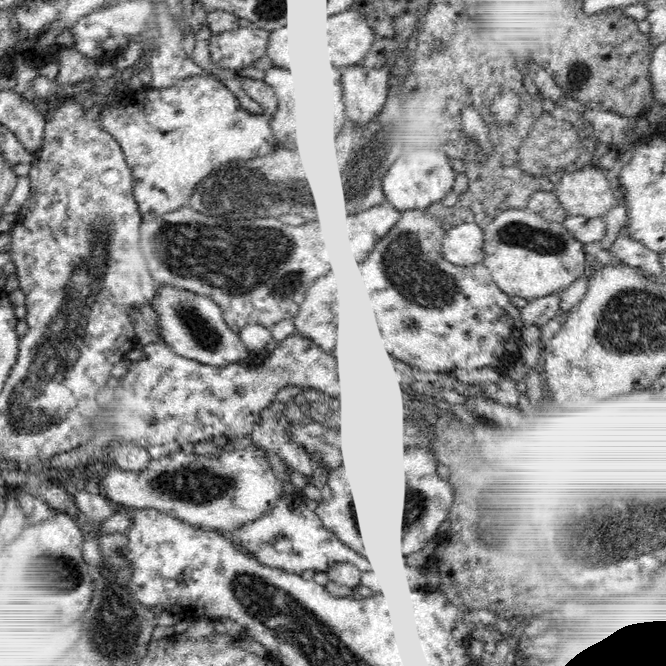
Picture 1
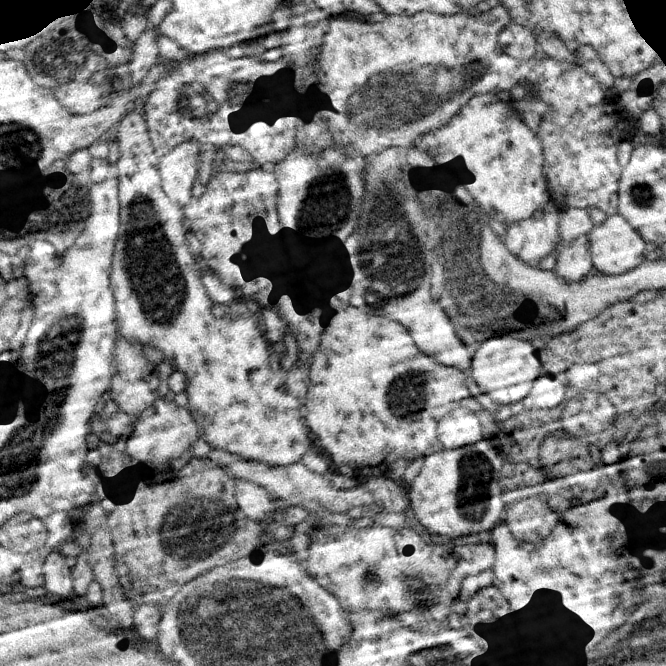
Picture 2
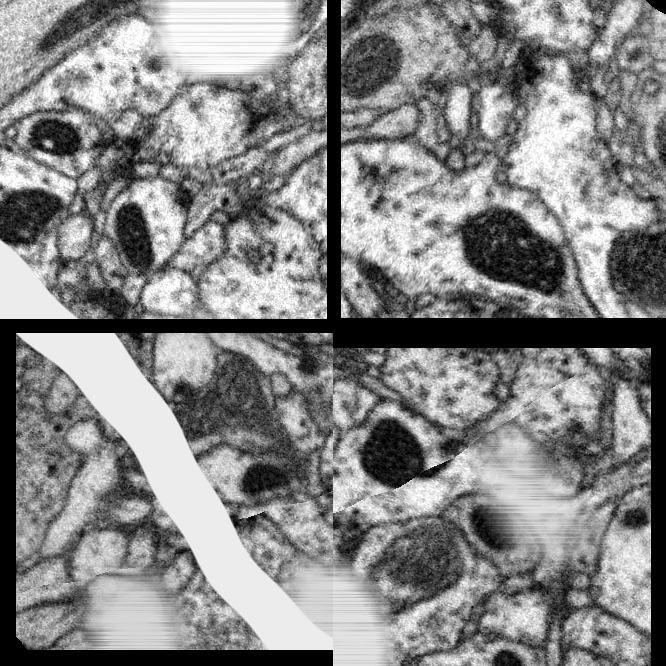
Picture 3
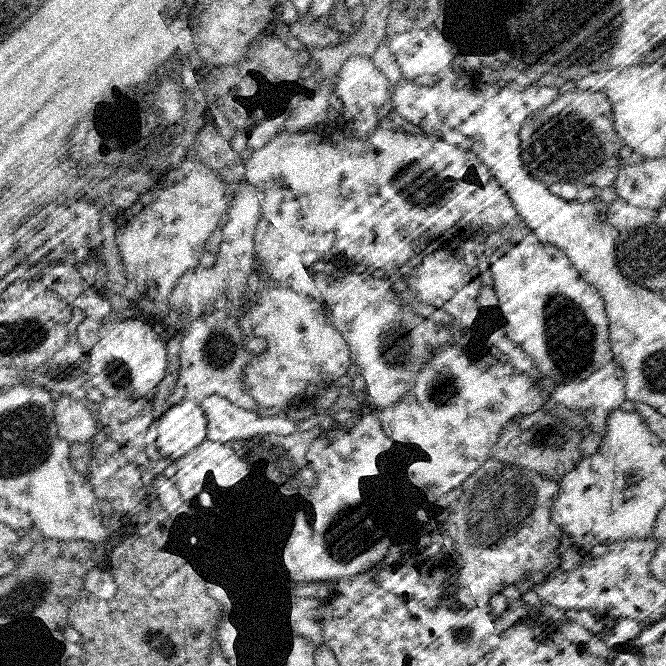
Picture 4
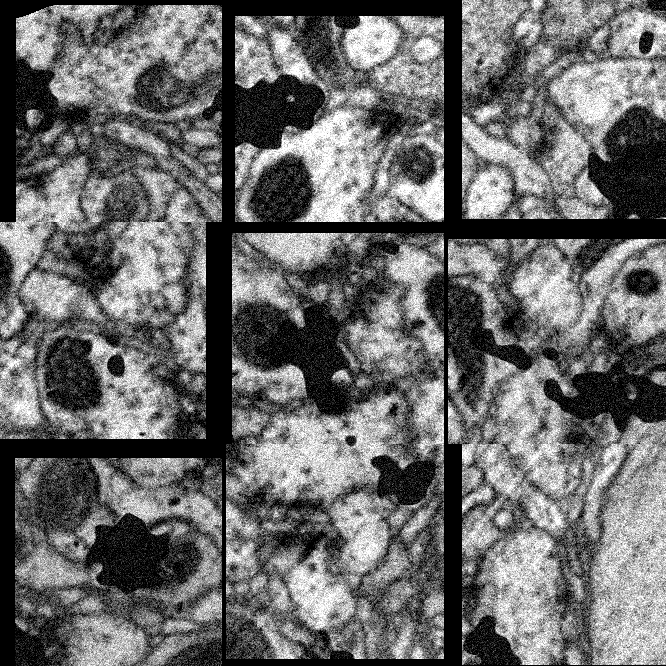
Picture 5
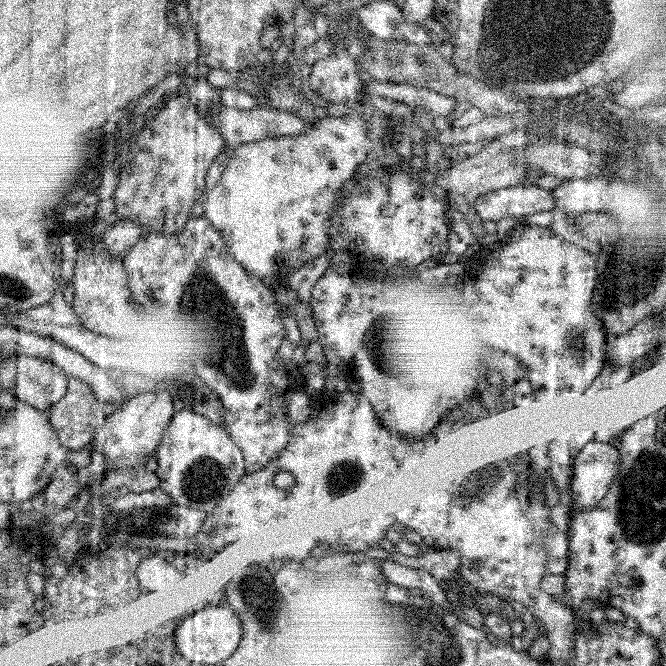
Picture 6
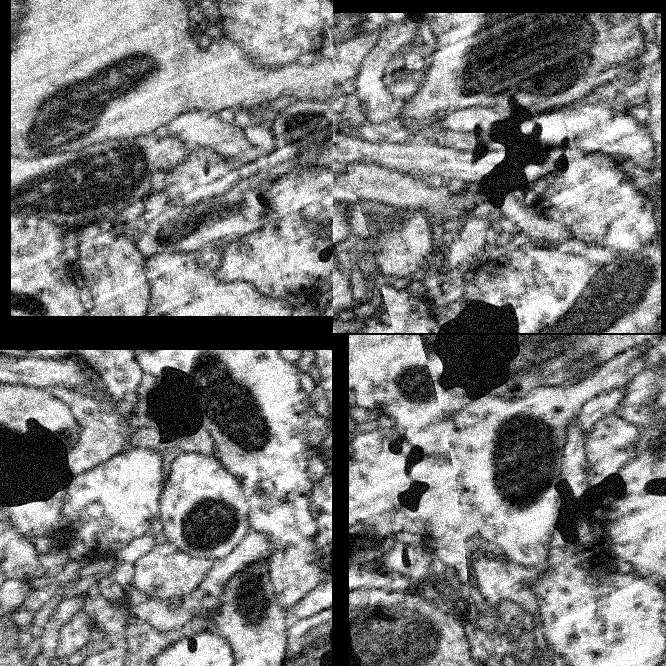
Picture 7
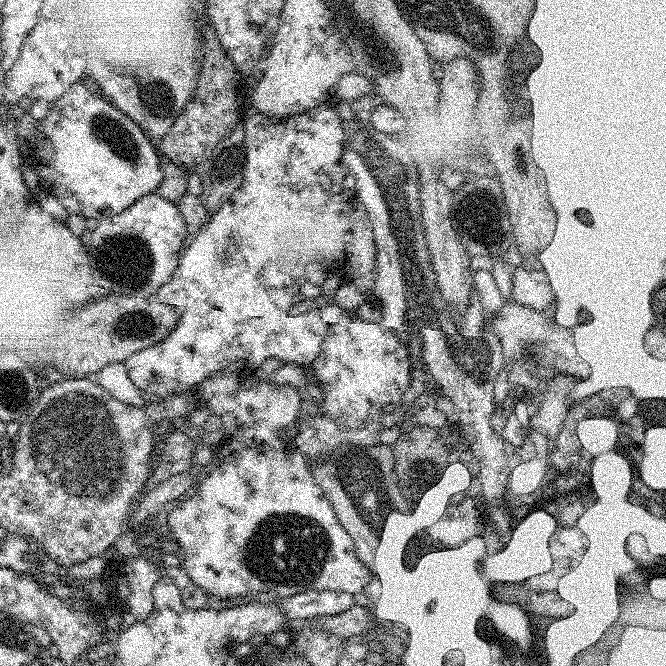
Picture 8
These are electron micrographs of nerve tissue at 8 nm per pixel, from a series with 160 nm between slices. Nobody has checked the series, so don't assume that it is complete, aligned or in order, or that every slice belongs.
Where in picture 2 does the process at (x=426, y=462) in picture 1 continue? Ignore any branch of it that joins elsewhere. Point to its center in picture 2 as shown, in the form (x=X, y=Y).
(x=164, y=432)

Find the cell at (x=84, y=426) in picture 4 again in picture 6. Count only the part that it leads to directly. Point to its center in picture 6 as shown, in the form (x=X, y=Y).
(x=38, y=383)

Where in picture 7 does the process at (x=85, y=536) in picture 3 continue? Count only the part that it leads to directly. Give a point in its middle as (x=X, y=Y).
(x=198, y=665)

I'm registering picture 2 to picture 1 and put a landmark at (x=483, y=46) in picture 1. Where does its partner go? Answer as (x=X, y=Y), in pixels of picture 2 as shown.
(x=641, y=370)

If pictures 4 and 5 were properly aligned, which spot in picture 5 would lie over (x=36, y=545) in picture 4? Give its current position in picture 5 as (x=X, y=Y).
(x=586, y=53)

